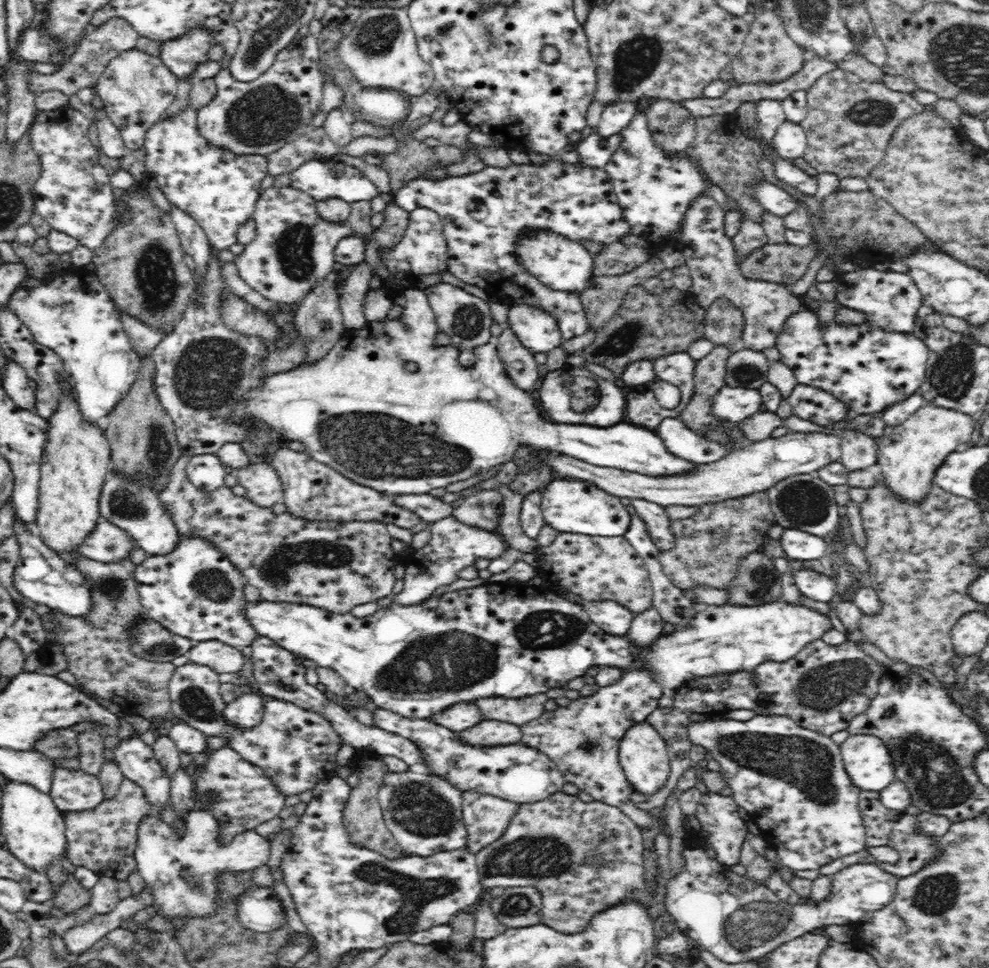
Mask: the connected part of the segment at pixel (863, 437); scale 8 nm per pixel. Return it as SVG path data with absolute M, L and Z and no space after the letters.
M844 429L840 434L841 457L839 461L849 470L864 470L876 465L877 439L855 430Z

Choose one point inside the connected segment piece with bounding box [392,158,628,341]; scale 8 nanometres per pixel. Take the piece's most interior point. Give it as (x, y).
(483, 213)

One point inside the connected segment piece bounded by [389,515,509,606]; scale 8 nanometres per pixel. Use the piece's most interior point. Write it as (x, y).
(453, 546)

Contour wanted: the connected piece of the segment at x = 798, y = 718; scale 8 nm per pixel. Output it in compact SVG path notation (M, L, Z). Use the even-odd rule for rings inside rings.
M818 638L786 662L772 660L759 664L750 672L736 671L723 676L693 678L676 689L673 706L686 714L698 712L709 716L740 708L754 710L757 715L784 715L802 728L830 737L834 732L846 730L855 716L868 710L885 674L884 668L866 654L854 638L838 646L830 646ZM753 678L758 682L757 687L753 684ZM724 680L729 681L726 689L718 685Z

